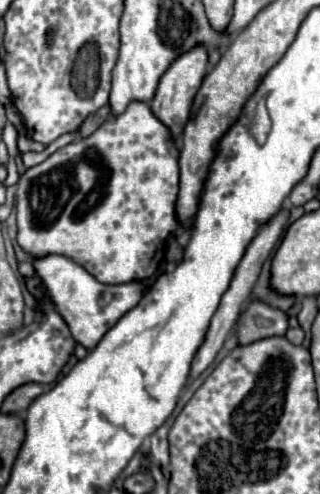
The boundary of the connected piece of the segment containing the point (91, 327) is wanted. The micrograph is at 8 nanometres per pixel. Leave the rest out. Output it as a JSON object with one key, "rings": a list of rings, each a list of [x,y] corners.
{"rings":[[[51,254],[39,260],[33,260],[35,272],[45,284],[51,300],[57,306],[57,312],[67,322],[73,338],[77,344],[85,346],[87,350],[93,350],[99,340],[105,336],[105,332],[131,308],[135,308],[143,296],[143,284],[141,282],[129,282],[119,286],[101,284],[95,280],[83,266],[69,260],[67,256]]]}

